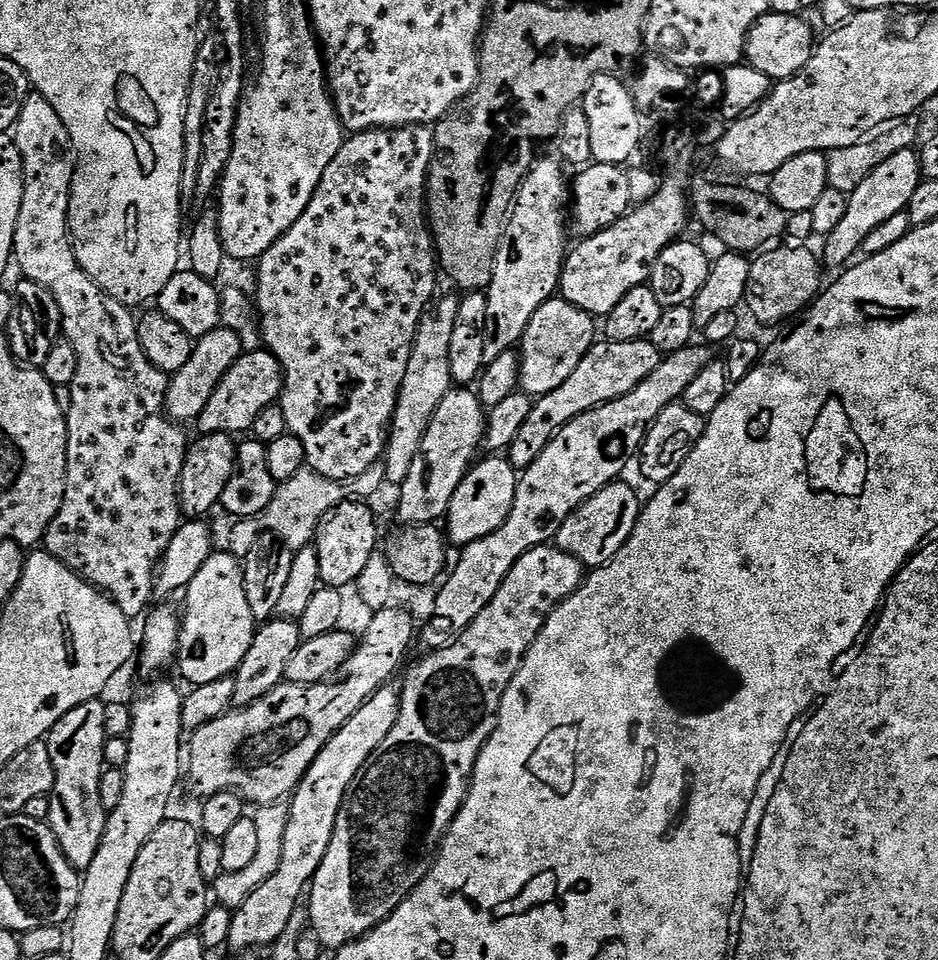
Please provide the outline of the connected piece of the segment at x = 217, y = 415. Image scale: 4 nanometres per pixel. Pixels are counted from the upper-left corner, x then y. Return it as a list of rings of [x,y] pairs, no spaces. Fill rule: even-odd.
[[[259,350],[260,352],[245,351],[226,370],[222,382],[218,382],[218,390],[210,394],[210,402],[206,402],[206,410],[202,410],[198,427],[201,433],[236,432],[247,433],[251,429],[254,418],[266,410],[266,406],[277,403],[280,391],[284,389],[284,368],[278,362],[273,352]]]

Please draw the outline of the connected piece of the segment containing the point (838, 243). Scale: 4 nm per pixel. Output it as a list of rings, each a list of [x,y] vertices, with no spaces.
[[[912,148],[898,150],[898,154],[893,154],[874,170],[853,192],[848,193],[848,205],[846,206],[846,215],[842,217],[842,222],[826,237],[828,249],[822,252],[823,259],[829,260],[832,264],[844,266],[853,259],[855,252],[859,253],[864,247],[866,237],[877,228],[882,226],[882,222],[887,222],[894,218],[894,214],[905,211],[910,197],[914,190],[918,190],[921,182],[920,175],[920,157]]]

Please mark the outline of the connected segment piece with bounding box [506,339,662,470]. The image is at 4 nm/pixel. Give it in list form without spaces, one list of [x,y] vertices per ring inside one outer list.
[[[651,339],[634,342],[608,340],[593,344],[586,358],[578,362],[578,370],[574,370],[574,374],[570,374],[570,378],[566,378],[566,382],[562,382],[558,390],[539,397],[533,403],[530,418],[526,418],[514,442],[506,450],[507,459],[512,461],[513,468],[523,470],[530,467],[534,458],[538,458],[538,454],[542,454],[542,450],[556,437],[558,430],[562,430],[566,422],[578,418],[578,414],[586,414],[599,404],[630,394],[630,390],[634,390],[638,382],[646,382],[646,378],[650,378],[650,374],[658,370],[661,359],[662,353],[652,345]]]

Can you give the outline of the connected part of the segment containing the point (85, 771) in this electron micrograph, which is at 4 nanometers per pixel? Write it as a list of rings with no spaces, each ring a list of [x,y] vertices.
[[[100,698],[74,706],[74,710],[65,714],[46,737],[56,775],[48,796],[46,823],[56,836],[62,854],[77,870],[88,868],[94,860],[108,821],[109,812],[102,806],[102,794],[98,794],[105,769],[104,706],[105,701]]]

